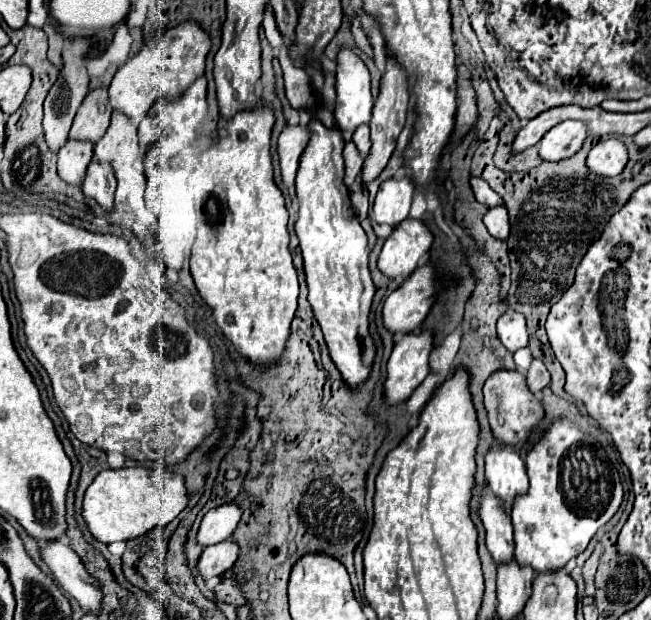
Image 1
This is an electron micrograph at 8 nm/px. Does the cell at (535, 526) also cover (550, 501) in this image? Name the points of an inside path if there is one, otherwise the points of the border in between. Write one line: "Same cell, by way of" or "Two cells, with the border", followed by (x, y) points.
Same cell, by way of (544, 520)

